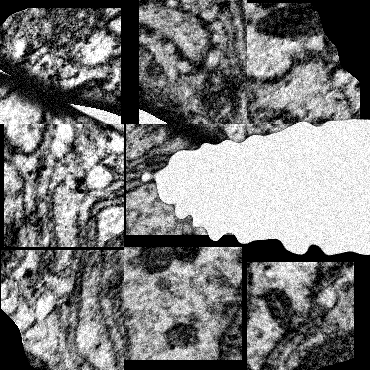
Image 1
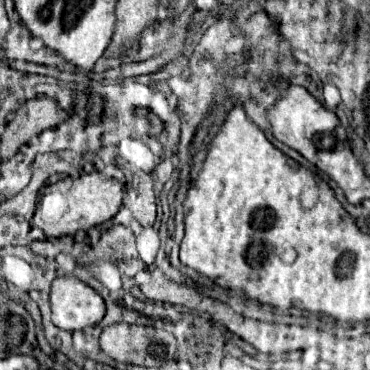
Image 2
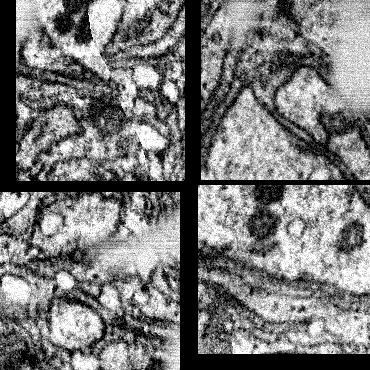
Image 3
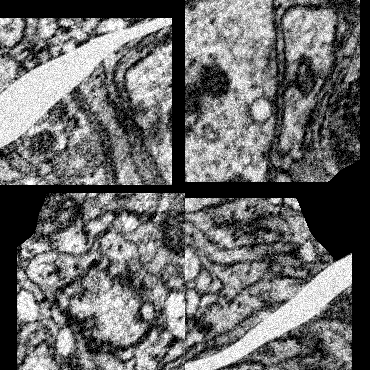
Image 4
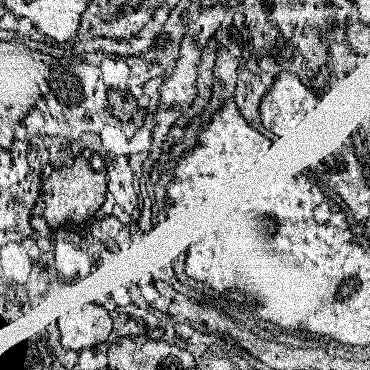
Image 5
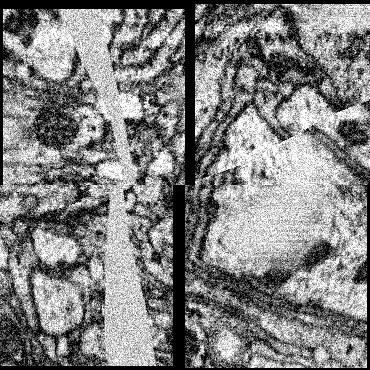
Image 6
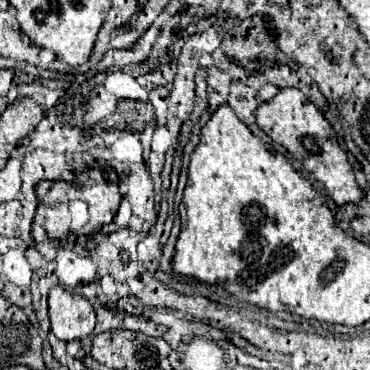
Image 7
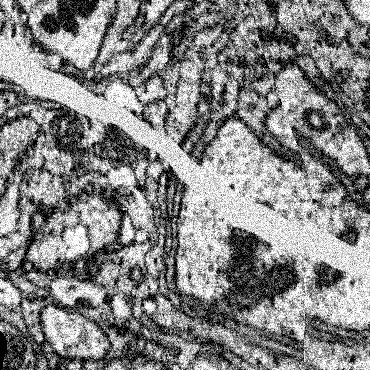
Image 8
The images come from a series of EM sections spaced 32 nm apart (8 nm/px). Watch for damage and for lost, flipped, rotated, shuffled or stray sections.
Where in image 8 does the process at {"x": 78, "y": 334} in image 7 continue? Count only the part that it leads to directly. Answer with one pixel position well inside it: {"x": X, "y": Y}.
{"x": 75, "y": 337}

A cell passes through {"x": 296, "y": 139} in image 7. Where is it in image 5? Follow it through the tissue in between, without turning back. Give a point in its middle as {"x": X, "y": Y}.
{"x": 288, "y": 110}

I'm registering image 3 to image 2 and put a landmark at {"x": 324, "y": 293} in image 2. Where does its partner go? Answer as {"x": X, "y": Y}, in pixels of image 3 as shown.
{"x": 332, "y": 264}

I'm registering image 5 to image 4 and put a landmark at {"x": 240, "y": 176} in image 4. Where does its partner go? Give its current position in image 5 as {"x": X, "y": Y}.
{"x": 343, "y": 275}

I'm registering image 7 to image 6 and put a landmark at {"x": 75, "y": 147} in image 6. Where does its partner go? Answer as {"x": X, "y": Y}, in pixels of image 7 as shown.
{"x": 95, "y": 125}

